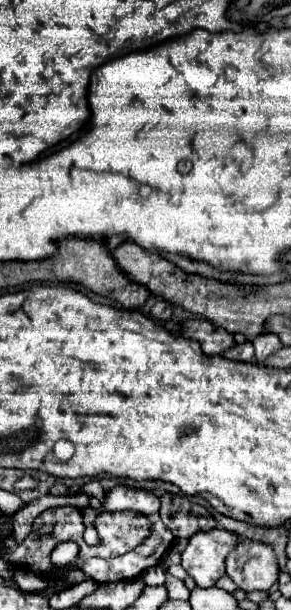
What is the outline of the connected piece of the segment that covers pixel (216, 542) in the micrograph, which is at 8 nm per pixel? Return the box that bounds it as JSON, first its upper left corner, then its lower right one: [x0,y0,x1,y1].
[182,529,238,587]

